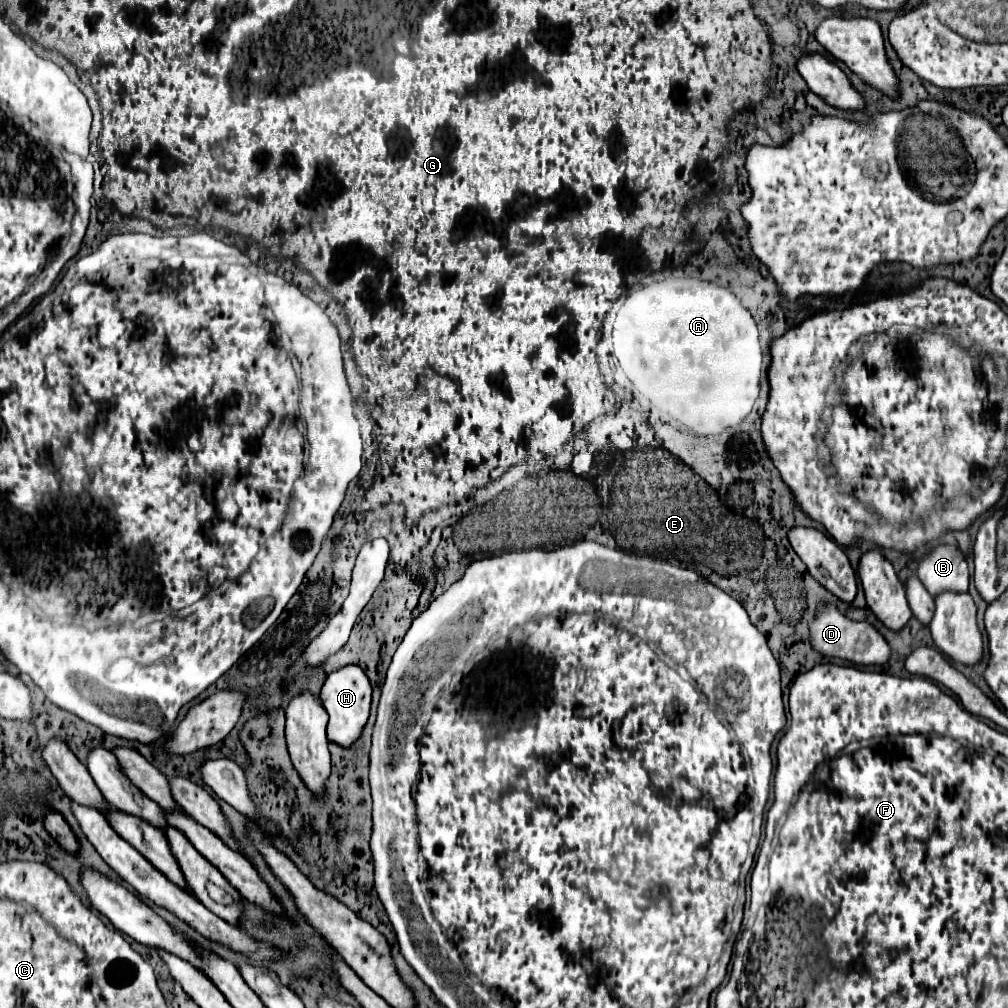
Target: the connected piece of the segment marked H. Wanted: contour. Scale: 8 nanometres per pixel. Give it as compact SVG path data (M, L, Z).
M344 665L326 677L324 687L320 691L320 699L330 715L330 721L328 721L328 739L330 741L334 741L342 747L350 747L358 739L358 735L370 715L370 697L372 697L370 681L358 665Z

